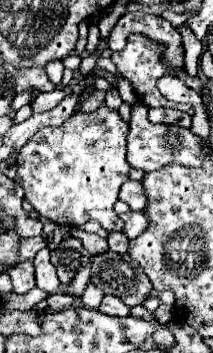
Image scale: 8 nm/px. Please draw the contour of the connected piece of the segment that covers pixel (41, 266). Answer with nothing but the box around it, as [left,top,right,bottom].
[32,248,60,292]

